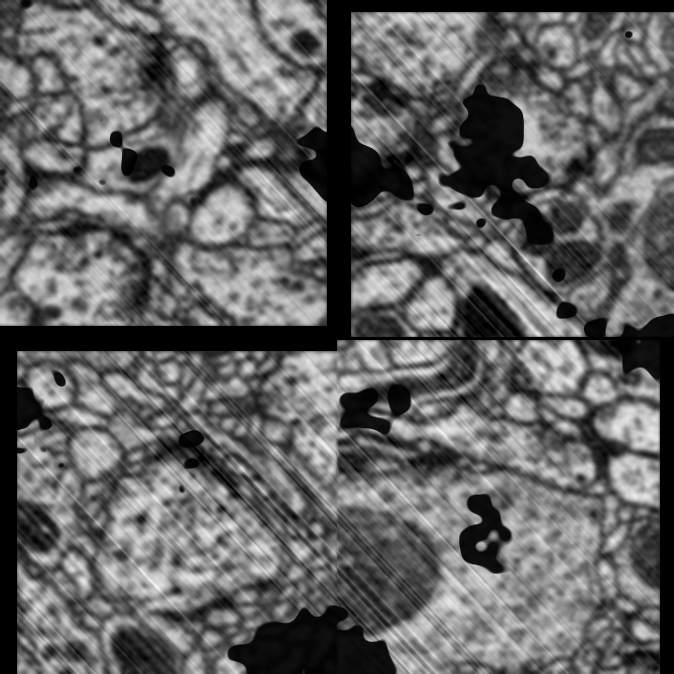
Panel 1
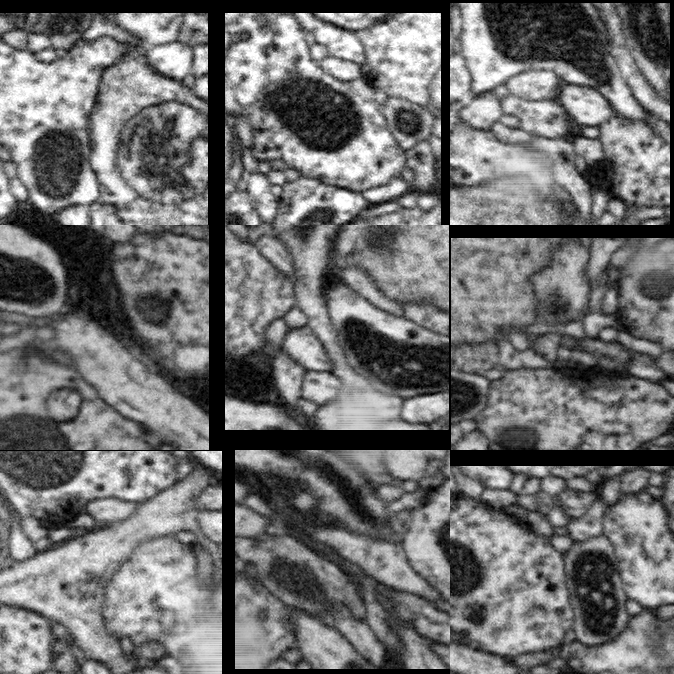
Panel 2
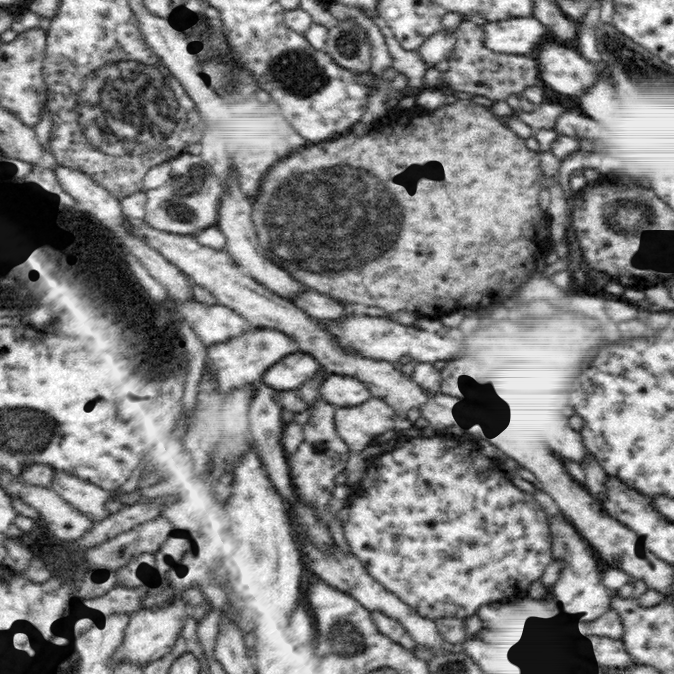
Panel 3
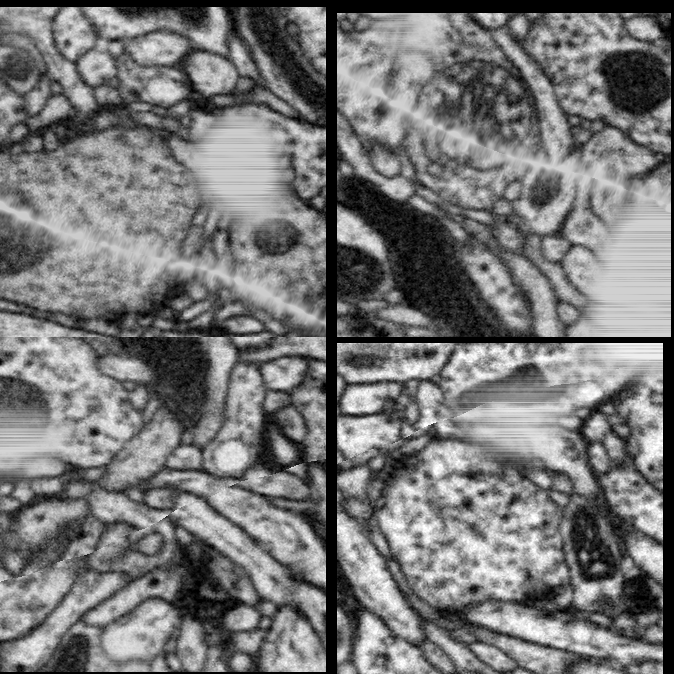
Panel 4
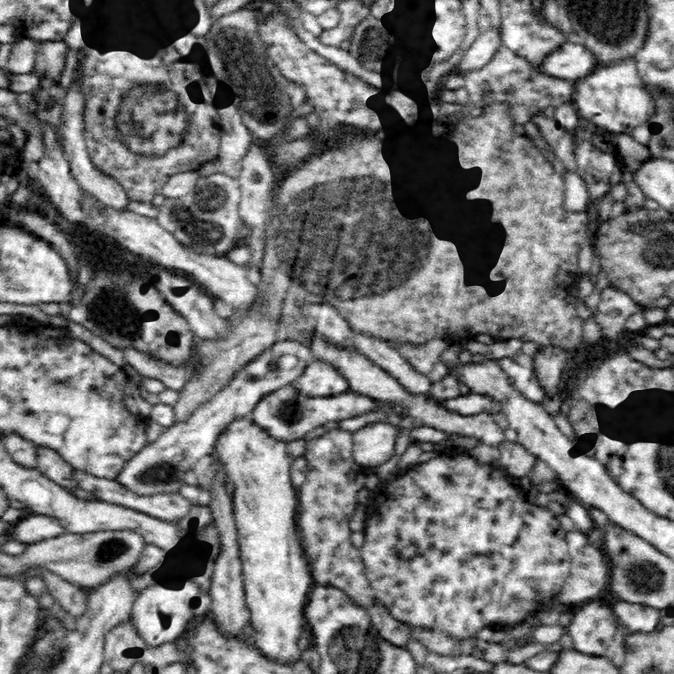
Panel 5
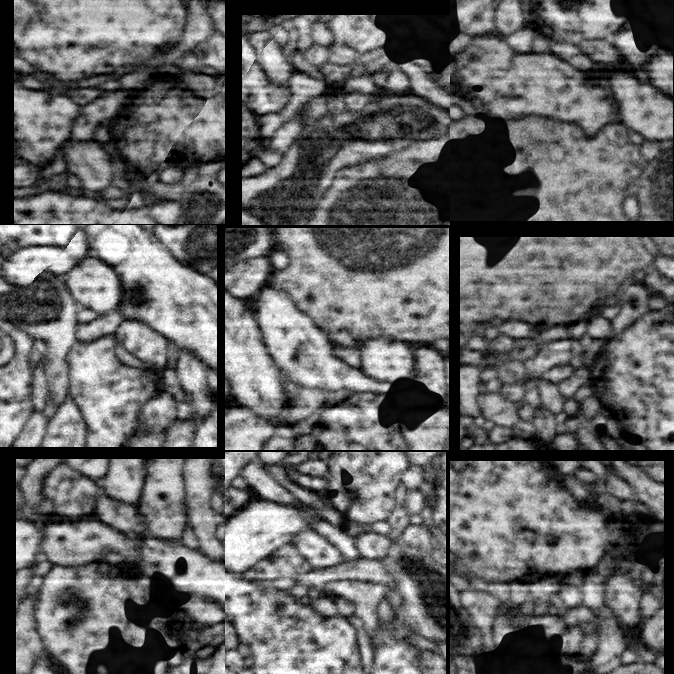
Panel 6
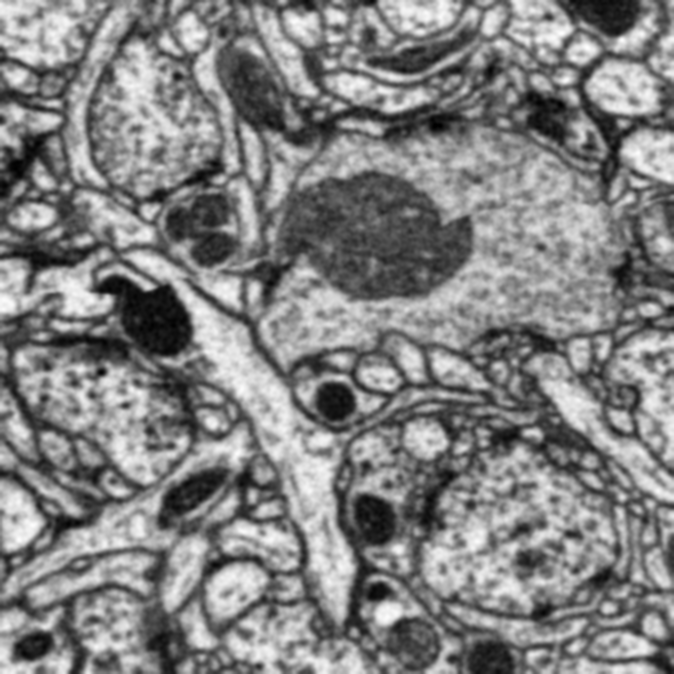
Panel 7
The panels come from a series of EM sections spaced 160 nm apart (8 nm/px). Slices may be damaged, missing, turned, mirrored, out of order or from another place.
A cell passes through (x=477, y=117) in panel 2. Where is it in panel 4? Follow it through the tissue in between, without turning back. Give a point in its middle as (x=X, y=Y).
(x=96, y=67)

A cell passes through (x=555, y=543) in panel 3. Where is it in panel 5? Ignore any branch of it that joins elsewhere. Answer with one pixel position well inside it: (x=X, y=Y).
(x=592, y=629)

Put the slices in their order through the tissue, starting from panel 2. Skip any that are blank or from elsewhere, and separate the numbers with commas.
2, 4, 3, 5, 7, 1, 6

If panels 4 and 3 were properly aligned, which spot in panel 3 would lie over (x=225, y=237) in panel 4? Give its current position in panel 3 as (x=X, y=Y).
(x=566, y=227)

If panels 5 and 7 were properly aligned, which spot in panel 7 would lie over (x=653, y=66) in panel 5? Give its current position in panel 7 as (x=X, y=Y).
(x=652, y=54)

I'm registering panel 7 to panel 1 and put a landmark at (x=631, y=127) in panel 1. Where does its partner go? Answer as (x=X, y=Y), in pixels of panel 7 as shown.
(x=266, y=117)

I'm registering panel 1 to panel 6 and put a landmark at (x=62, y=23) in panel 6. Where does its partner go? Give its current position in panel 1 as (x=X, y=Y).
(x=407, y=27)

